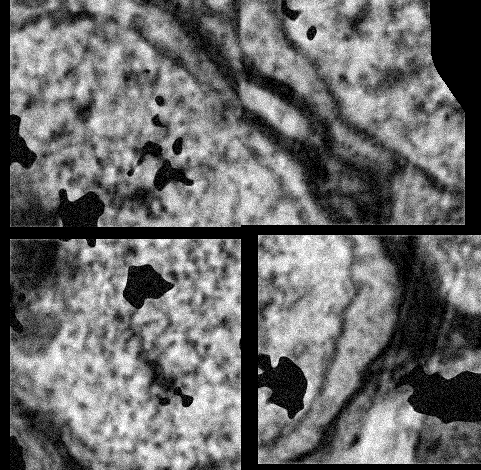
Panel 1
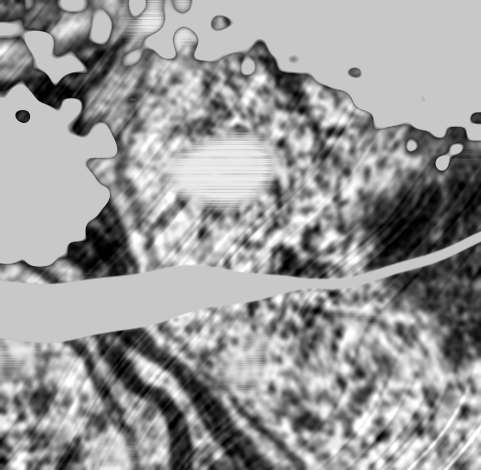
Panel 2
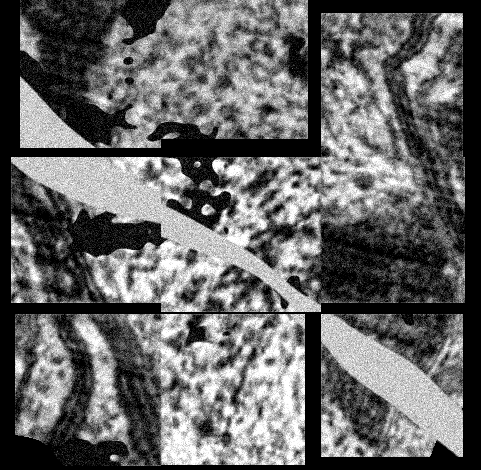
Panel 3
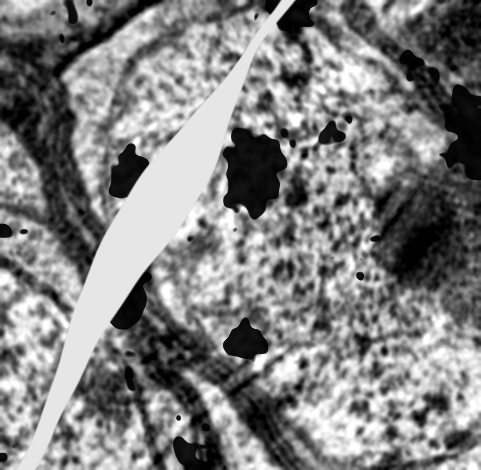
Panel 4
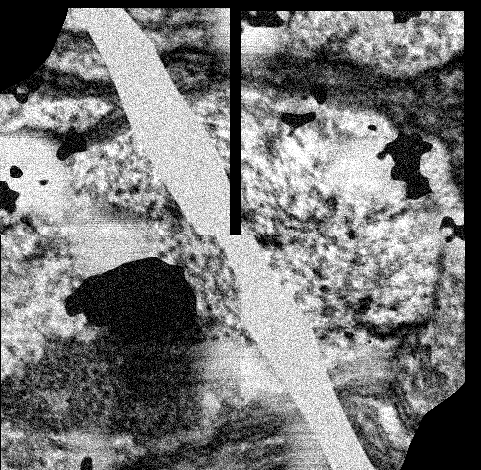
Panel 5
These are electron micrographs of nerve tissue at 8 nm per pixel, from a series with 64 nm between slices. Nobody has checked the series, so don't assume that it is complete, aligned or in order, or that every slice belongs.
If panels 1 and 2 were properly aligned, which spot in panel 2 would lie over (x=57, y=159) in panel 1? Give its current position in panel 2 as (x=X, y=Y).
(x=380, y=326)

